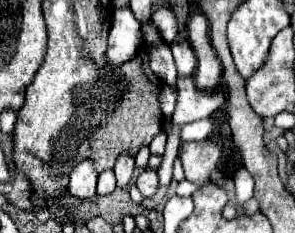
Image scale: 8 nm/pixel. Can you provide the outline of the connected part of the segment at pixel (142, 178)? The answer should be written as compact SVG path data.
M153 169L141 171L141 173L137 175L137 181L135 181L135 183L137 183L137 187L139 187L139 191L141 191L143 197L153 197L155 191L157 191L157 187L159 187L157 171L153 171Z

